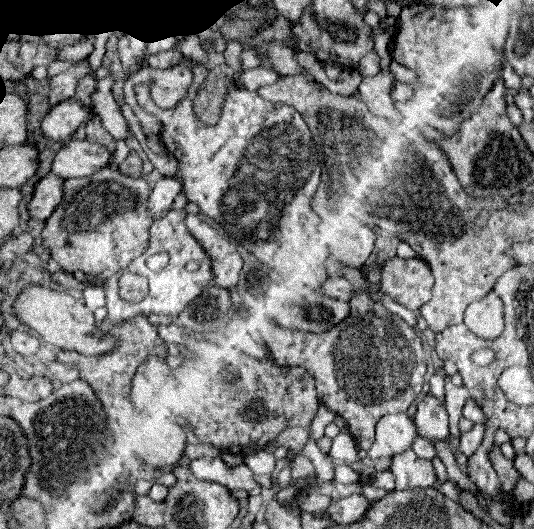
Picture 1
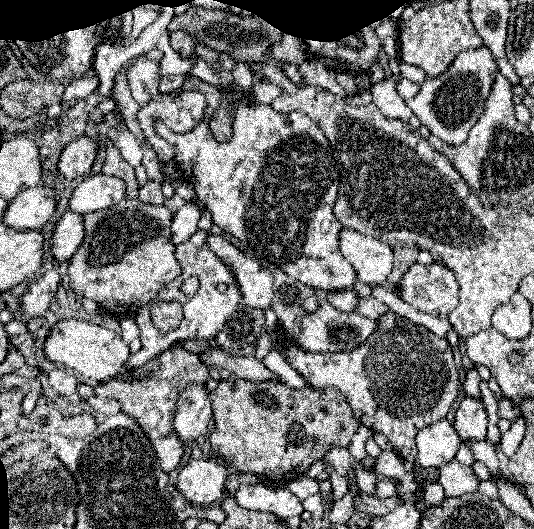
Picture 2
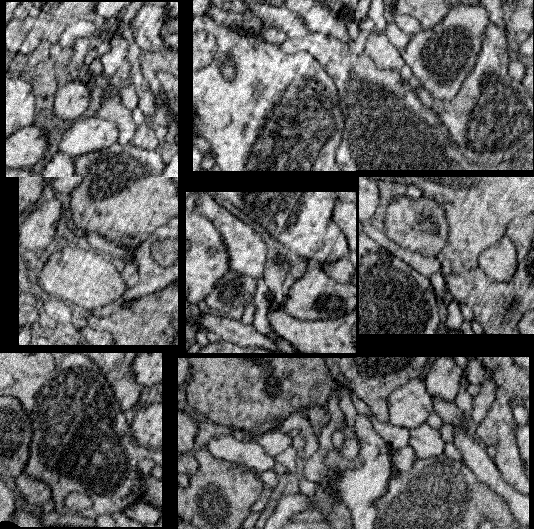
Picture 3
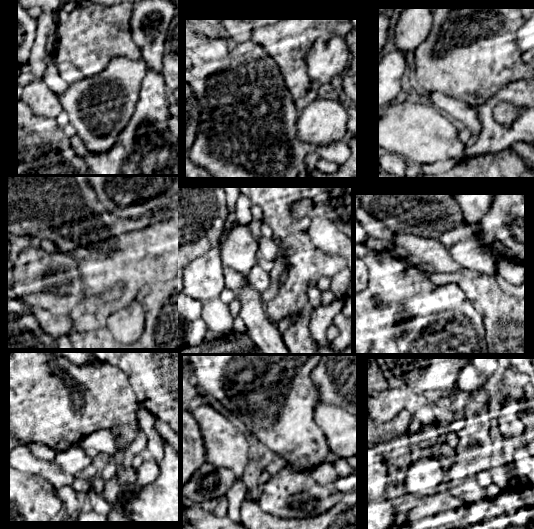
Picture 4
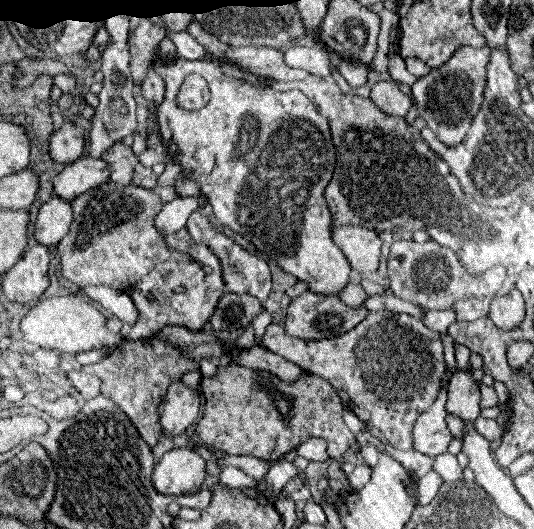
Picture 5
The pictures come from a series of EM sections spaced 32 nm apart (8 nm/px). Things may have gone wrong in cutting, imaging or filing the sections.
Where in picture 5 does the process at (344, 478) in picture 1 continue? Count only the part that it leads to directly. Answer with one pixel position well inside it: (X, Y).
(361, 476)

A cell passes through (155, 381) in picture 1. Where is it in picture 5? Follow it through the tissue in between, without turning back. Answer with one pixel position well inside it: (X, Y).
(179, 411)

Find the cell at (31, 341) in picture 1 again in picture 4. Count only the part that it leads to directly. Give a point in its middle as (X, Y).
(392, 163)

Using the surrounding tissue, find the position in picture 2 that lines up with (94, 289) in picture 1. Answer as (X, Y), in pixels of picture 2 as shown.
(128, 320)

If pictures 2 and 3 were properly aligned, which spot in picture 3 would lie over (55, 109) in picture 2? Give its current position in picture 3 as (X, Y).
(55, 49)

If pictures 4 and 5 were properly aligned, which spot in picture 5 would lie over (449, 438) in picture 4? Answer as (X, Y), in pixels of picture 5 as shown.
(91, 101)

